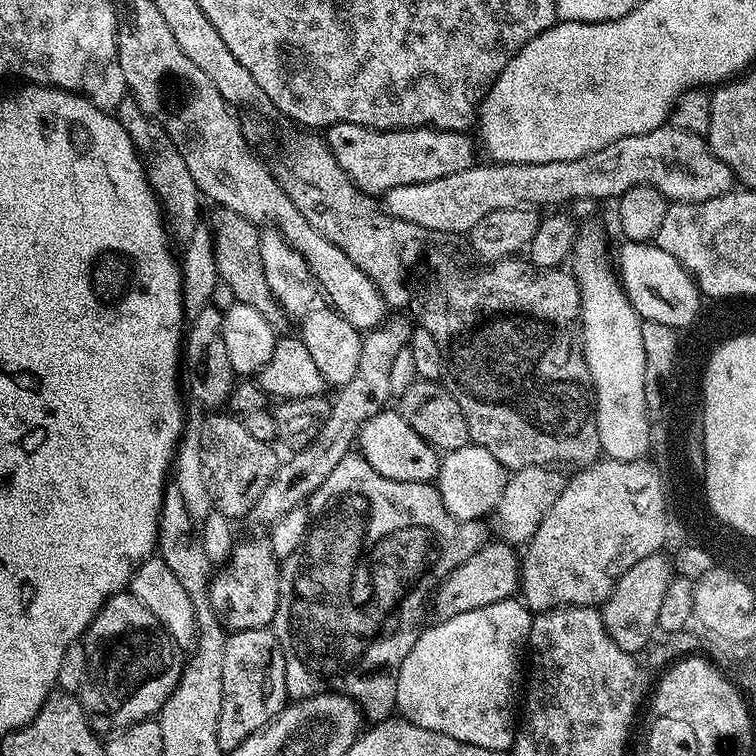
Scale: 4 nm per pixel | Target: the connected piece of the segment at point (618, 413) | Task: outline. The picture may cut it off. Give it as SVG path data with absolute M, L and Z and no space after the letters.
M581 231L572 244L572 256L570 268L576 277L576 285L580 288L580 332L582 333L582 351L584 361L590 370L590 378L592 379L592 390L596 394L596 421L598 422L598 438L600 439L600 451L609 460L643 460L649 455L648 447L653 447L654 439L652 436L653 425L648 422L650 413L648 403L646 402L646 350L642 350L642 321L638 313L634 310L634 306L630 306L630 302L626 298L624 288L620 284L619 275L614 271L613 265L610 263L610 252L608 256L608 244L604 241L604 236L600 232L584 232Z

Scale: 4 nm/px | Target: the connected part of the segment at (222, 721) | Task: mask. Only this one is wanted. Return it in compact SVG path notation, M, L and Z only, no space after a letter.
M267 627L231 633L224 641L222 654L222 710L218 718L218 746L221 753L231 754L238 746L242 746L246 738L265 728L289 700L286 690L286 662L275 631Z

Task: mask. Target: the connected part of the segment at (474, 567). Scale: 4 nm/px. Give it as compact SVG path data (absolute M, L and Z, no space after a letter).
M503 542L485 543L483 548L476 551L473 556L466 558L462 566L447 576L436 587L430 600L430 608L437 612L440 620L454 618L454 614L466 614L466 610L482 610L482 606L490 606L494 602L513 599L520 586L521 561L514 553L513 545Z

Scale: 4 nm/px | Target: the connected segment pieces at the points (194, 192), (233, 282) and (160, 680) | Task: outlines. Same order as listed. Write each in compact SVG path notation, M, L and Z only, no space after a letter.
M125 100L120 104L118 119L122 128L129 134L136 151L140 154L145 176L161 203L169 233L175 239L177 236L180 240L179 243L188 243L194 235L194 230L200 226L200 220L198 220L200 193L190 175L190 170L186 169L186 162L183 161L181 152L174 146L173 140L163 125L157 119L147 116L138 108L135 101Z
M217 207L215 211L210 227L215 244L217 270L223 287L232 291L231 299L235 303L254 306L254 310L258 310L258 314L265 316L272 325L279 325L282 311L271 290L267 288L266 276L263 274L261 229L229 208Z
M125 590L114 594L102 610L98 610L87 630L86 640L91 645L88 681L80 688L78 699L92 731L115 734L131 724L153 719L184 673L181 649L162 622Z

